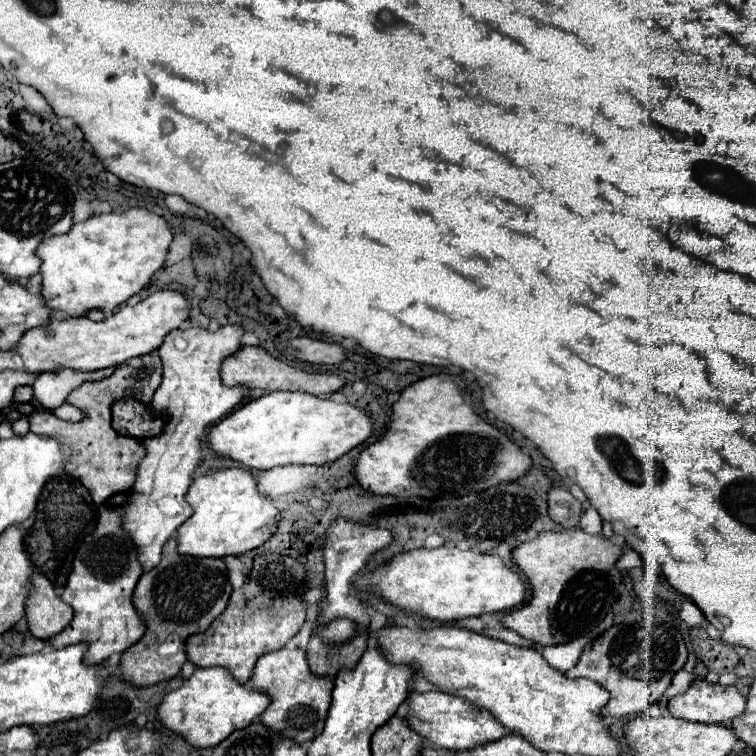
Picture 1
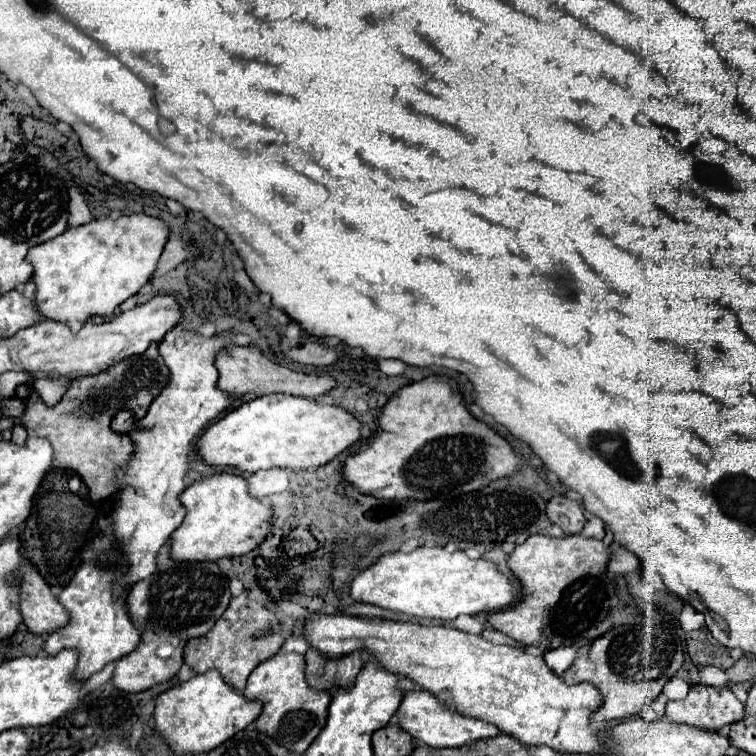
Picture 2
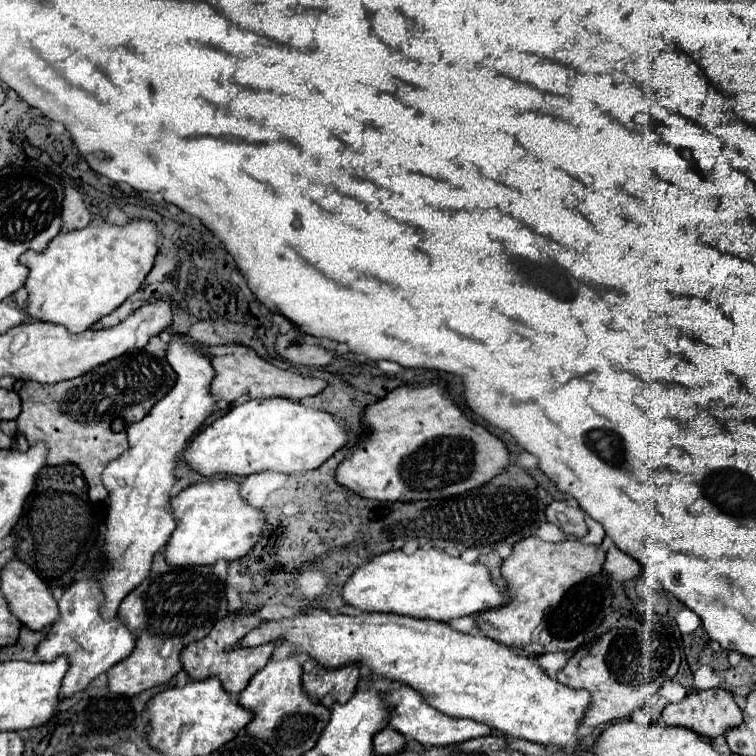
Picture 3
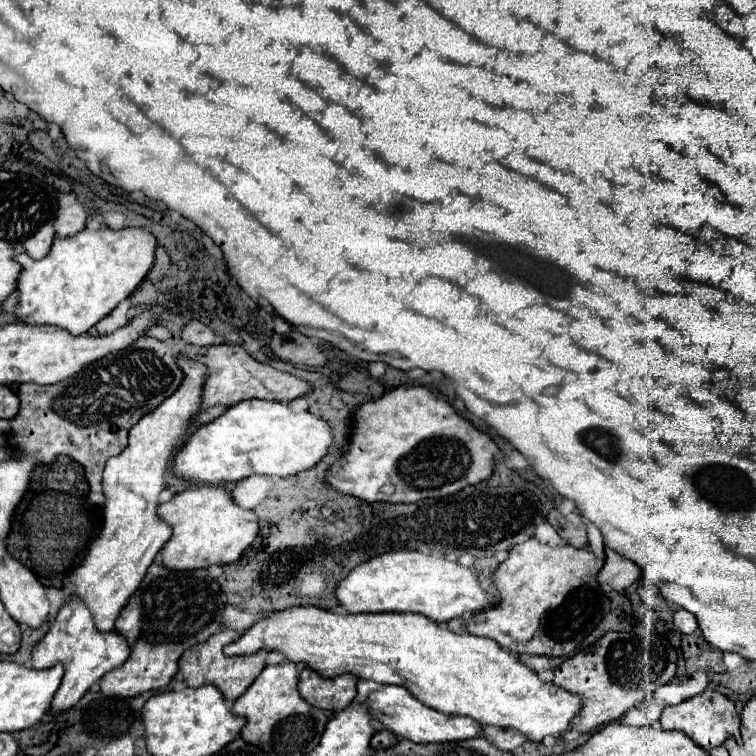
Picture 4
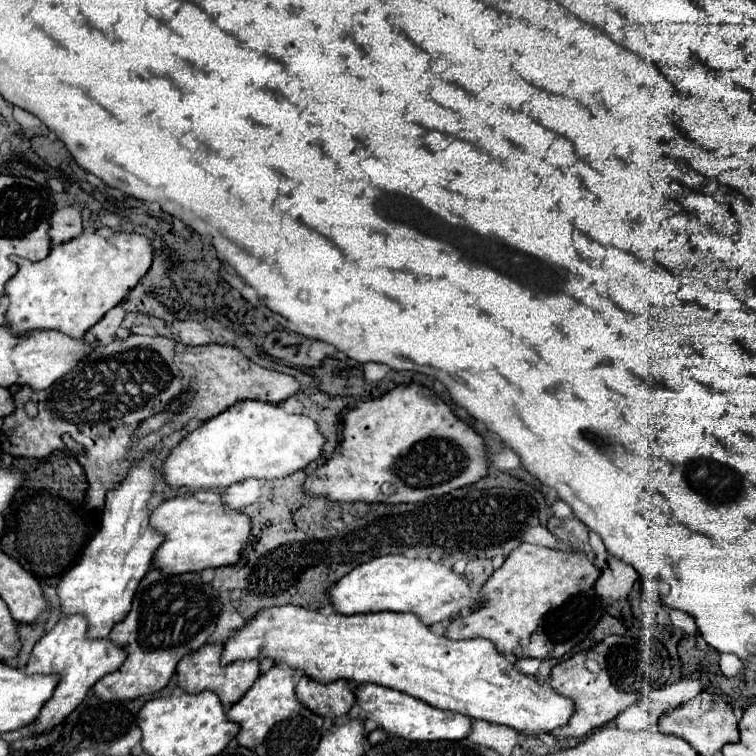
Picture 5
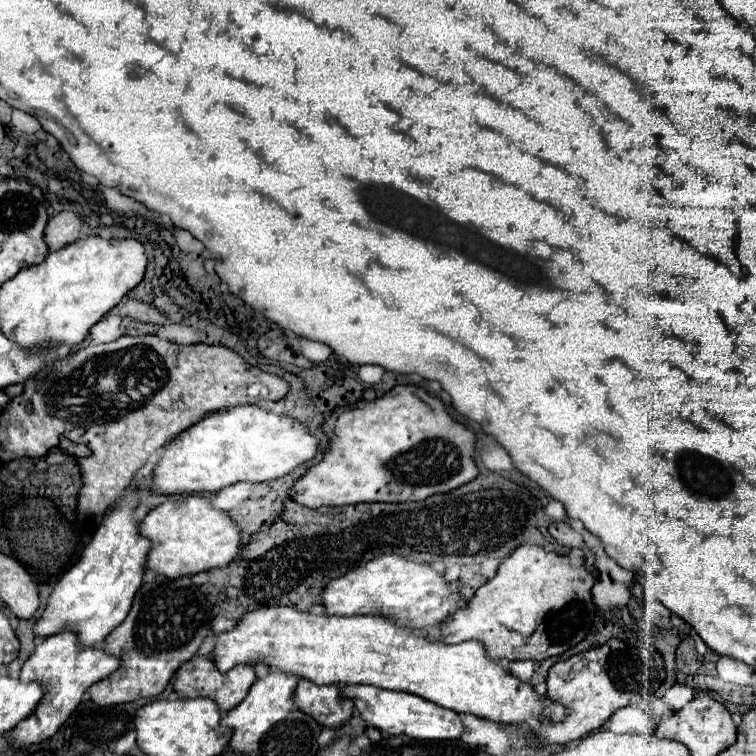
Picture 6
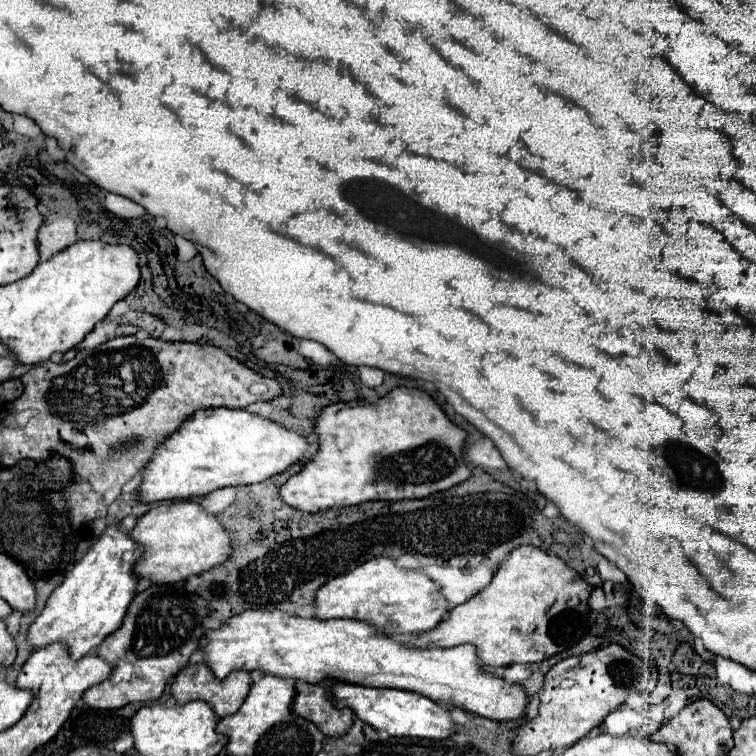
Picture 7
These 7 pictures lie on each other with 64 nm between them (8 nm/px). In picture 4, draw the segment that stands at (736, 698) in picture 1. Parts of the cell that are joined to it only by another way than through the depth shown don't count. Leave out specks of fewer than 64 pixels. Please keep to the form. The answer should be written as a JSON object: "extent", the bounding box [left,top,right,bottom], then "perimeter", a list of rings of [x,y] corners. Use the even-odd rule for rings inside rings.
{"extent":[660,690,740,750],"perimeter":[[[704,690],[702,694],[688,698],[676,706],[668,706],[664,708],[662,716],[660,716],[660,726],[664,730],[678,730],[684,732],[688,738],[692,738],[700,748],[704,750],[712,750],[720,744],[724,744],[724,740],[732,738],[732,736],[740,736],[740,716],[736,714],[734,704],[720,692],[714,690]]]}

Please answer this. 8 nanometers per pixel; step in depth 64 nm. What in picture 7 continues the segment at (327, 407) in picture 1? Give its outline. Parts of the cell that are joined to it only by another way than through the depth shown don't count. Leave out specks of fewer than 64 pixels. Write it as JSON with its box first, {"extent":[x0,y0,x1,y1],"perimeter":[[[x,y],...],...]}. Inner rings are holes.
{"extent":[138,408,308,502],"perimeter":[[[218,408],[218,410],[200,410],[190,416],[190,420],[184,420],[184,424],[176,430],[170,432],[156,448],[152,458],[148,460],[146,468],[142,468],[142,482],[138,488],[140,502],[162,502],[162,500],[190,500],[190,498],[200,498],[206,496],[218,488],[226,486],[242,486],[242,484],[254,484],[262,482],[278,472],[284,472],[290,464],[302,458],[306,452],[308,442],[292,432],[286,430],[284,426],[260,418],[256,414],[244,412],[244,410],[228,410],[228,408]]]}

